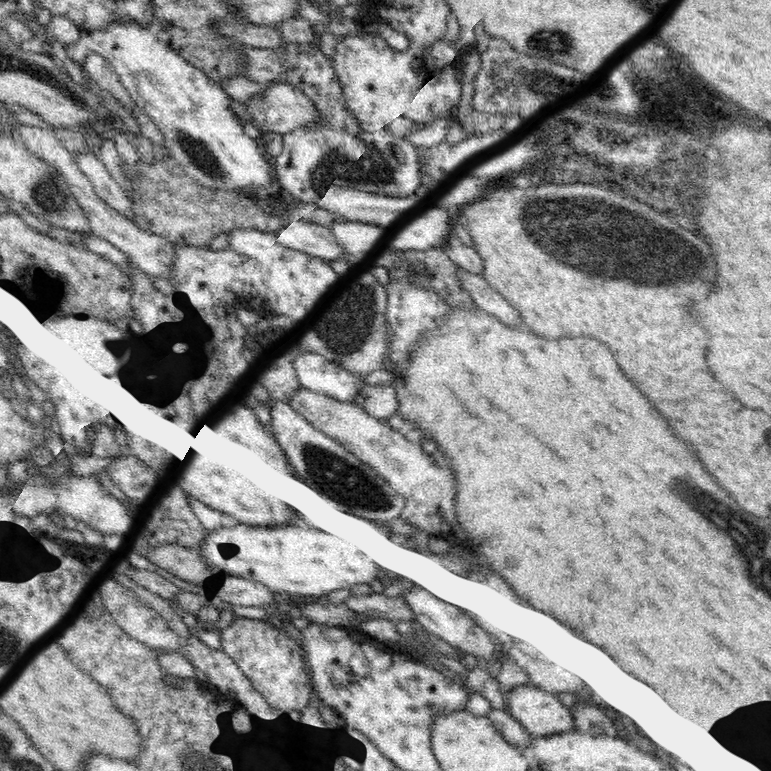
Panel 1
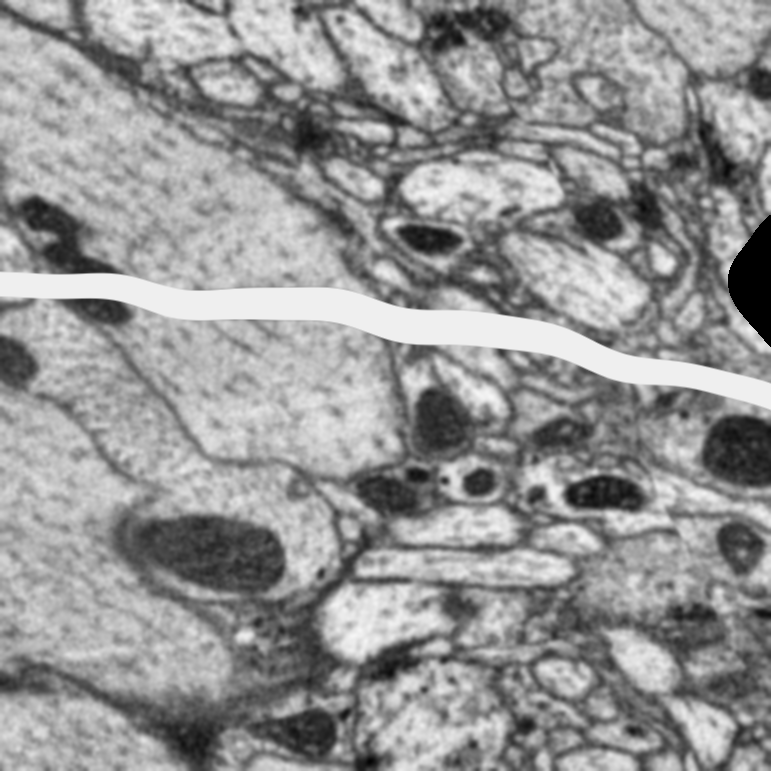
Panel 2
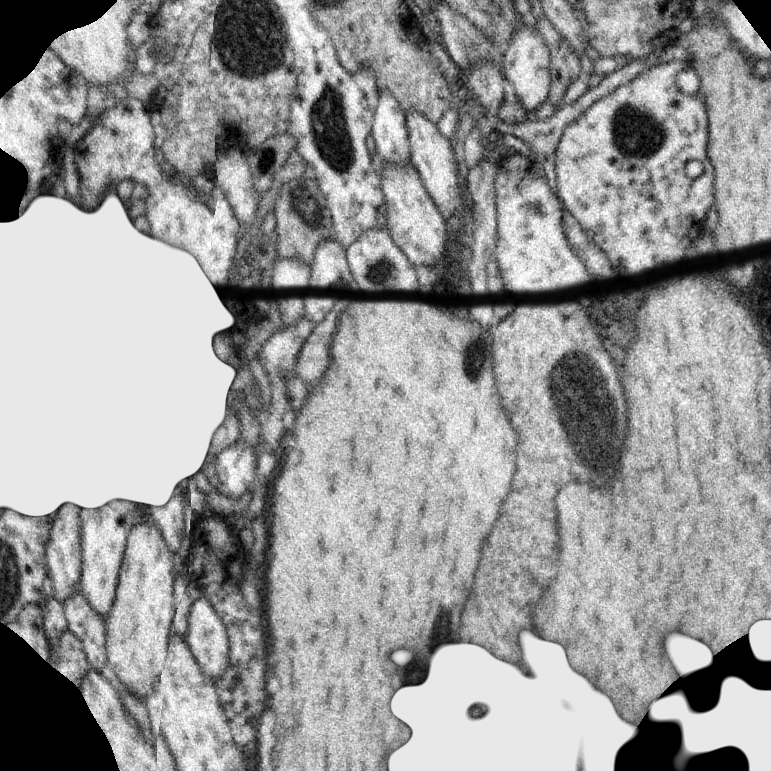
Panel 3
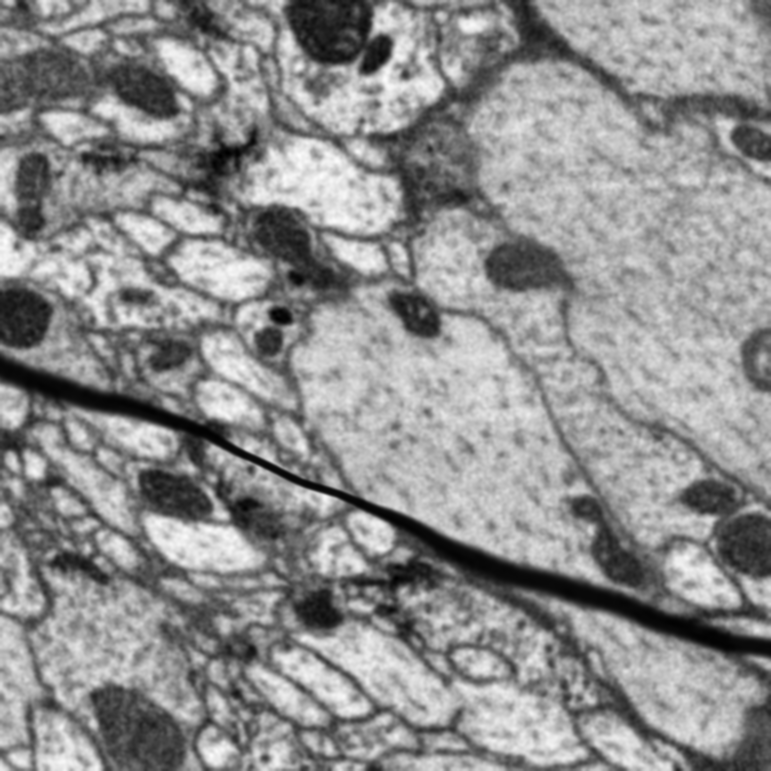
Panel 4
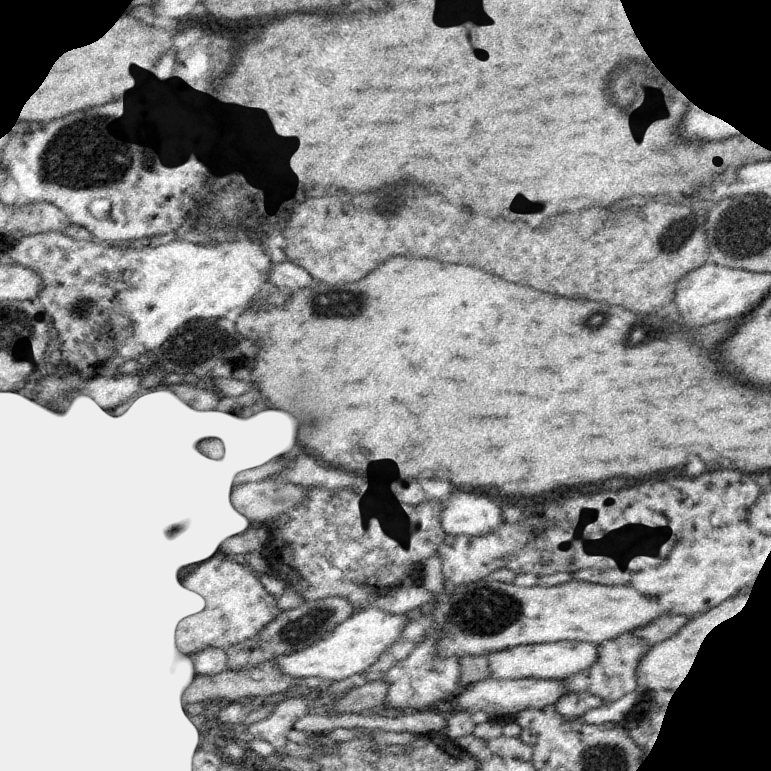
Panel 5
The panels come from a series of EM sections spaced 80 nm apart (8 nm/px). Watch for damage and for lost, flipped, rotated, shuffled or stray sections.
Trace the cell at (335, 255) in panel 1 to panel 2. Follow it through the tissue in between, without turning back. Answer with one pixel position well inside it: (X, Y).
(570, 538)

